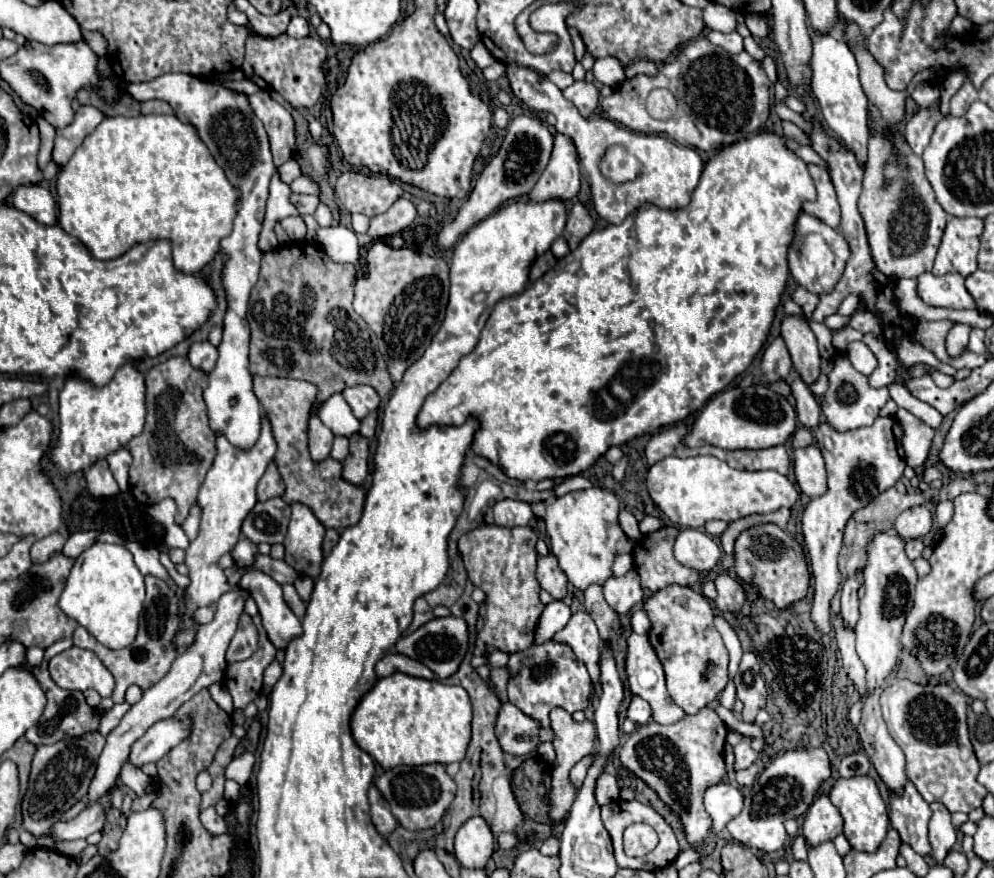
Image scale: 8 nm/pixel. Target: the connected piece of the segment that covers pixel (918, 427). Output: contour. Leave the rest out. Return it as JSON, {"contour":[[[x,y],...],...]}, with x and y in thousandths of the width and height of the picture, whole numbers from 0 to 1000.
{"contour":[[[904,464],[902,466],[902,479],[908,489],[908,511],[910,511],[910,527],[916,534],[929,532],[933,518],[935,518],[935,509],[937,509],[937,500],[939,500],[939,489],[935,484],[931,484],[929,479],[925,479],[921,473],[916,473],[912,466]]]}

